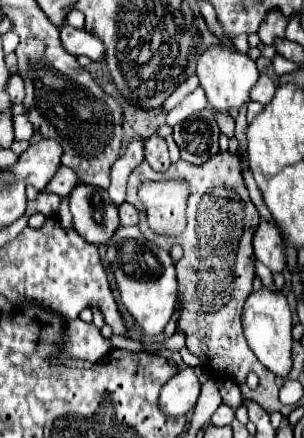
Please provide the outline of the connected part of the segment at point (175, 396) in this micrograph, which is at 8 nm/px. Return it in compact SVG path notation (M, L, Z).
M193 368L177 370L175 378L169 378L159 394L159 408L169 416L189 414L199 398L201 382Z

